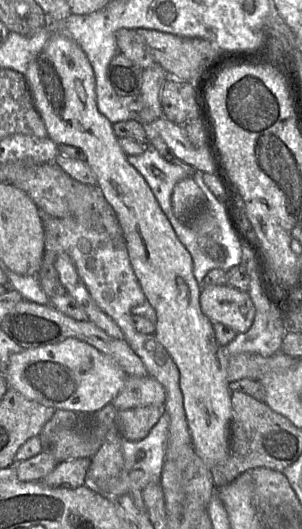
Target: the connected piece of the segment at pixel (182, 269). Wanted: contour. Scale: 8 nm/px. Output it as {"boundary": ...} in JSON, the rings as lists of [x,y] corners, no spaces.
{"boundary":[[[53,32],[44,48],[28,64],[24,77],[48,137],[57,145],[70,145],[83,151],[85,161],[96,176],[97,186],[117,217],[134,273],[146,300],[156,312],[154,334],[179,370],[179,384],[192,445],[206,466],[212,470],[227,459],[230,452],[232,391],[227,377],[229,356],[224,347],[218,346],[215,342],[211,326],[213,324],[201,310],[201,285],[193,274],[192,257],[176,236],[144,178],[127,161],[127,155],[120,147],[113,131],[113,124],[99,112],[96,104],[94,72],[85,52],[75,40],[69,34]]]}

